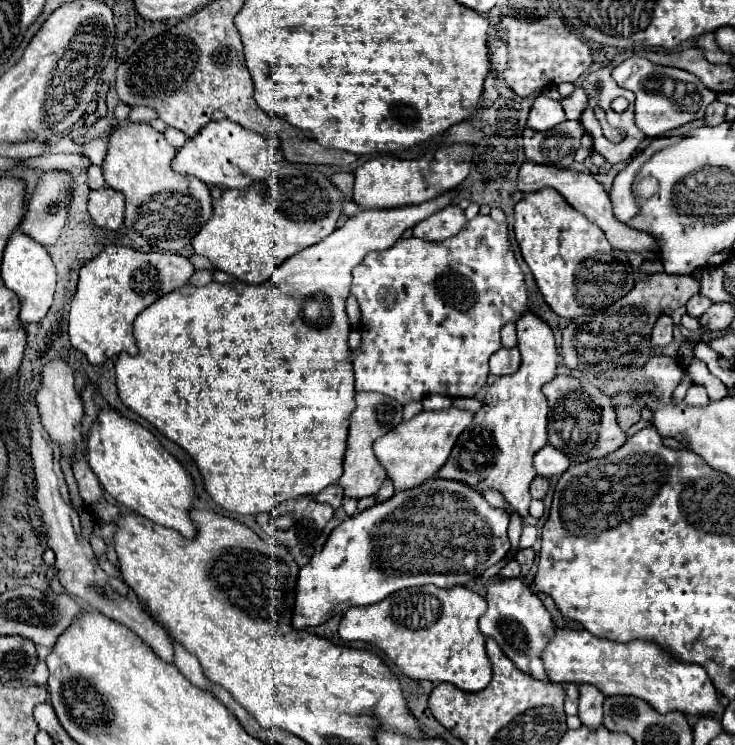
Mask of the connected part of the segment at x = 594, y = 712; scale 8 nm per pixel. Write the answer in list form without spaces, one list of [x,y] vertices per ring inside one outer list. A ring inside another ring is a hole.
[[[582,685],[580,687],[580,707],[578,707],[578,717],[588,729],[596,729],[602,725],[602,703],[604,695],[592,687],[592,685]]]

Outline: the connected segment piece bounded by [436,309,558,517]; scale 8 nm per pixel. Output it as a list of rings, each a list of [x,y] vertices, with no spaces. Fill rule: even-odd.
[[[530,309],[514,325],[518,333],[518,349],[522,353],[520,369],[514,375],[498,377],[486,389],[480,411],[474,413],[470,427],[464,429],[464,433],[458,437],[450,459],[436,473],[436,477],[456,479],[470,487],[476,487],[478,491],[490,487],[498,489],[512,505],[512,509],[528,517],[528,505],[532,501],[528,487],[536,477],[532,457],[548,443],[548,407],[542,387],[556,377],[558,347],[552,327]]]

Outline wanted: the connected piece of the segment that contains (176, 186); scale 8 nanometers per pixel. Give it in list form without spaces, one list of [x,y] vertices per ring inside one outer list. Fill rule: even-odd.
[[[124,123],[116,127],[108,137],[108,153],[102,165],[104,179],[108,187],[120,191],[126,197],[124,229],[126,229],[126,235],[134,241],[134,249],[142,253],[150,253],[150,251],[178,253],[194,239],[194,235],[202,229],[202,225],[212,215],[212,197],[208,187],[196,177],[188,177],[172,171],[170,163],[174,155],[176,155],[176,149],[164,139],[164,133],[158,133],[148,123]]]

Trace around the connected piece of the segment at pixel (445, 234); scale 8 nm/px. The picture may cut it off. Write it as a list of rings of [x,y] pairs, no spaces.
[[[446,205],[434,215],[426,217],[424,221],[416,223],[414,235],[426,241],[442,243],[444,239],[450,239],[452,235],[458,235],[466,225],[466,215],[456,205]]]

